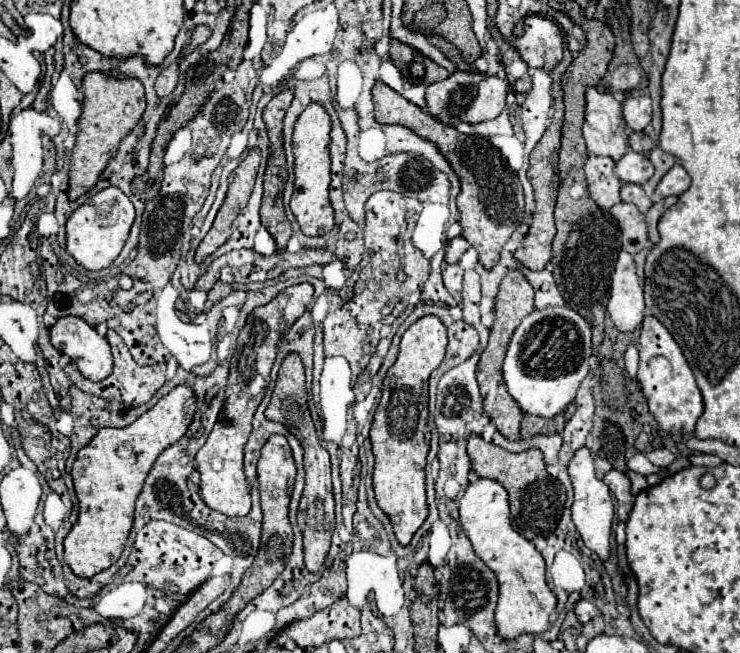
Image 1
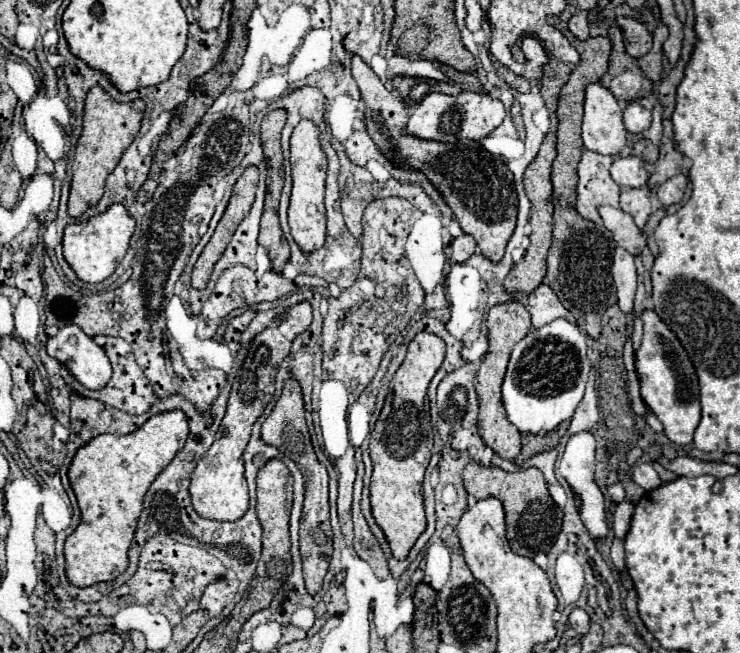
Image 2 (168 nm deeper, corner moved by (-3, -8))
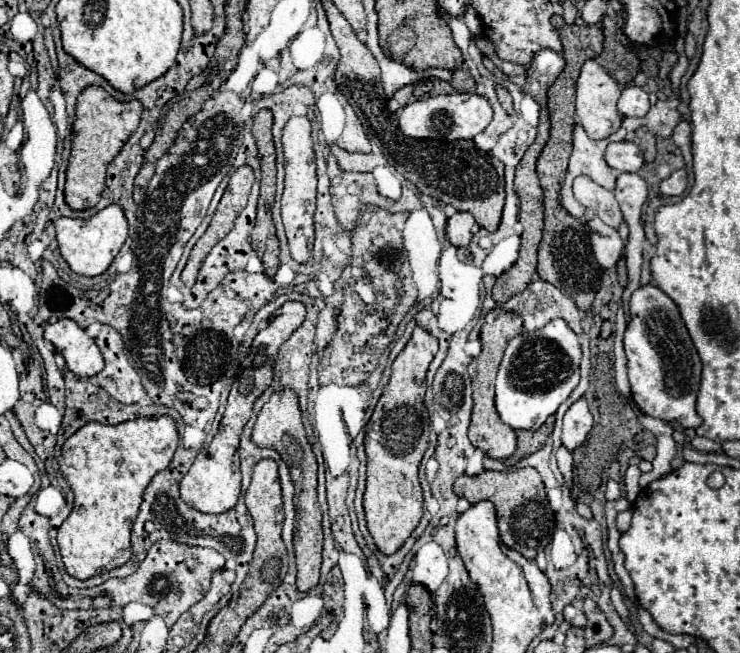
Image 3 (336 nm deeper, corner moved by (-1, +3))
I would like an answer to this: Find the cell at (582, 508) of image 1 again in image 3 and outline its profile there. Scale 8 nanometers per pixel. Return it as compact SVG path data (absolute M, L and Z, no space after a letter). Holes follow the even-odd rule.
M580 397L570 405L570 409L564 413L564 427L562 427L562 443L574 451L578 445L586 441L586 435L592 427L592 415L588 409L586 397Z

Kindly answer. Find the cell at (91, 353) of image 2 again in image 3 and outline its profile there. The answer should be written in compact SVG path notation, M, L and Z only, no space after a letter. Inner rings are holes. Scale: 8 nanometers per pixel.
M60 319L46 325L44 339L56 347L76 379L94 377L104 369L104 359L98 345L72 319Z

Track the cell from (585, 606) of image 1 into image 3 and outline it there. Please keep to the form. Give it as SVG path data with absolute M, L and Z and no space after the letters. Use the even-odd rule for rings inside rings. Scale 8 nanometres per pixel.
M566 605L564 607L564 621L568 621L574 627L584 627L586 625L586 617L584 617L582 609L578 609L574 605Z

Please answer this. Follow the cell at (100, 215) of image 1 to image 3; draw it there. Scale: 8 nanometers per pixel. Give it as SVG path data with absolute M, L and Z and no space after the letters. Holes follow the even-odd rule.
M108 205L106 209L98 211L94 217L90 217L86 221L62 217L54 225L56 225L56 239L58 239L62 257L66 259L68 267L74 273L84 275L84 277L102 275L110 267L112 259L118 255L120 247L124 245L124 241L128 237L128 223L118 205Z

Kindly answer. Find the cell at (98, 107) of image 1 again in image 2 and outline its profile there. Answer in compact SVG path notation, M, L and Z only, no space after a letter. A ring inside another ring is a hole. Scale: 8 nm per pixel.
M100 86L88 92L86 104L84 104L84 130L76 144L76 154L72 162L72 188L70 188L70 200L68 200L70 216L78 218L86 208L94 206L100 200L104 192L104 182L120 162L122 152L136 138L142 116L144 116L144 102L140 98L132 102L116 102Z

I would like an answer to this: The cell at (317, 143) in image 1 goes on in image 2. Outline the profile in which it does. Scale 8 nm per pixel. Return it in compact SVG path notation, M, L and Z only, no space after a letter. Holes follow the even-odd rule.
M302 120L290 138L290 162L292 162L292 198L288 208L288 224L294 240L304 252L314 252L324 246L326 236L326 212L324 212L324 182L326 182L326 156L320 144L320 130L312 120Z

